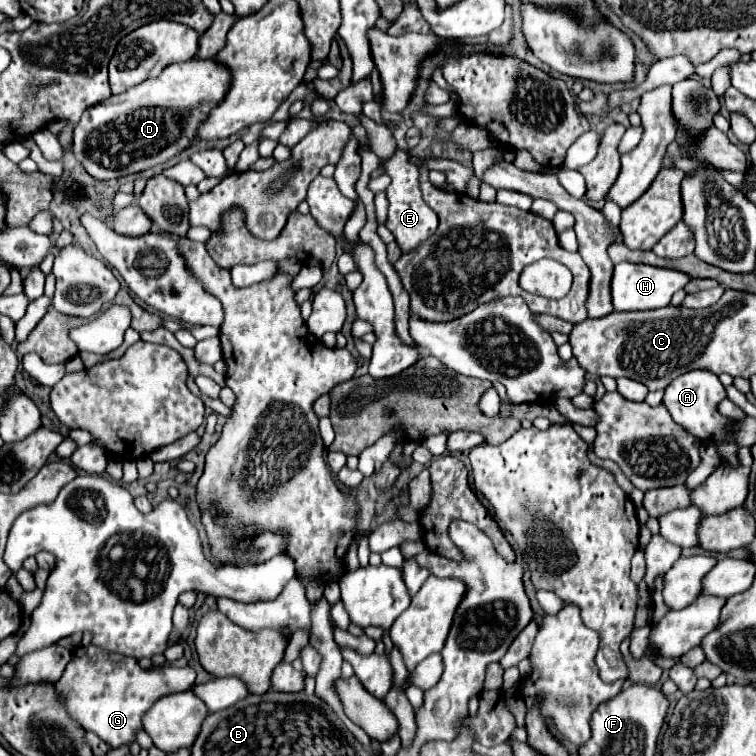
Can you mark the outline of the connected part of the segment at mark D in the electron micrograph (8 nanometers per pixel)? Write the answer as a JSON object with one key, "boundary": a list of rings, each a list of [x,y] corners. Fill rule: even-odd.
{"boundary":[[[195,58],[181,64],[169,64],[169,68],[163,68],[157,78],[145,80],[145,84],[137,84],[137,88],[129,88],[129,92],[123,92],[121,96],[111,96],[101,104],[89,106],[81,120],[75,124],[73,154],[85,166],[85,170],[99,180],[113,180],[163,164],[195,142],[199,126],[207,120],[211,108],[215,108],[225,98],[229,84],[231,70],[215,60]]]}

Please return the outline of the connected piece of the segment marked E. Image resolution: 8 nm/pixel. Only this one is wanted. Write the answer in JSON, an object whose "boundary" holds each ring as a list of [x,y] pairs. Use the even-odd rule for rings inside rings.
{"boundary":[[[397,150],[397,154],[385,162],[387,174],[391,178],[391,184],[387,186],[387,200],[389,200],[389,218],[387,218],[387,228],[393,232],[399,248],[403,252],[411,252],[413,248],[417,248],[417,244],[421,244],[423,240],[427,240],[435,230],[437,230],[437,214],[425,204],[423,196],[421,196],[421,188],[419,188],[419,170],[417,166],[413,166],[407,160],[407,152]]]}

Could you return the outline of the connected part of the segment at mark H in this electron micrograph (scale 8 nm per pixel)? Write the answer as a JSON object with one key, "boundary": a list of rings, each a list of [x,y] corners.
{"boundary":[[[621,262],[615,266],[613,272],[613,284],[611,284],[611,292],[613,292],[613,306],[619,312],[625,310],[655,310],[655,308],[663,308],[669,304],[671,296],[685,288],[687,282],[691,278],[685,272],[679,270],[667,270],[667,268],[657,268],[657,266],[647,266],[647,264],[629,264],[629,262]]]}

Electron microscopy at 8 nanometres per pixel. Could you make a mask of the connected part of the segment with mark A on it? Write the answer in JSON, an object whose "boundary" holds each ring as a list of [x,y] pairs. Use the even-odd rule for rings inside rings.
{"boundary":[[[691,370],[685,372],[681,376],[677,376],[667,388],[665,388],[665,396],[663,396],[663,404],[667,406],[669,414],[673,416],[673,420],[677,424],[681,424],[687,432],[691,432],[697,440],[701,442],[713,442],[719,450],[719,456],[723,462],[729,464],[739,464],[737,460],[737,446],[735,444],[725,444],[725,428],[731,422],[729,418],[721,416],[717,412],[717,404],[725,398],[725,388],[719,382],[719,378],[709,372],[709,370]]]}

